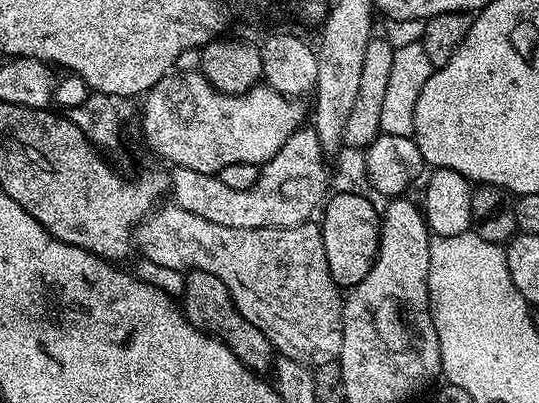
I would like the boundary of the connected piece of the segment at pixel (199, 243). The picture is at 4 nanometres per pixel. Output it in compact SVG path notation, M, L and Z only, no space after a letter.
M169 203L166 209L164 207L158 208L137 224L137 228L133 230L133 240L136 252L142 258L182 271L202 269L219 279L223 279L223 283L227 283L227 291L231 291L231 299L235 303L235 307L239 307L239 311L243 315L243 319L247 319L247 323L255 323L255 327L259 327L259 331L265 333L265 338L271 342L274 350L284 351L286 354L296 355L301 359L310 359L309 357L317 357L316 359L340 358L343 347L343 293L331 275L331 267L327 267L327 251L323 249L320 224L306 223L286 229L222 227L220 223L211 223L211 219L202 219L199 215L191 215L191 211L183 211L183 207L179 207L176 203Z

